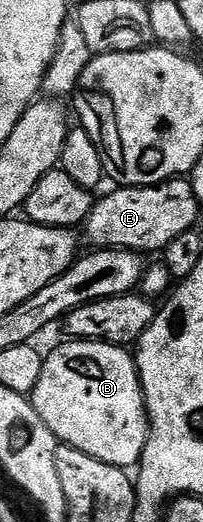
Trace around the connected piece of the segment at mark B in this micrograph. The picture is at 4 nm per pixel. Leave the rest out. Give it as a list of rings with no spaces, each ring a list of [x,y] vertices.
[[[72,339],[67,342],[44,355],[42,377],[38,377],[38,385],[34,385],[30,396],[32,408],[36,410],[38,417],[42,417],[42,421],[46,421],[46,425],[55,433],[57,440],[61,444],[78,449],[106,465],[114,465],[125,469],[135,468],[139,464],[144,452],[144,446],[148,440],[148,410],[144,408],[144,390],[140,384],[140,374],[136,368],[133,352],[129,348],[118,347],[114,343],[98,343],[95,339]]]

